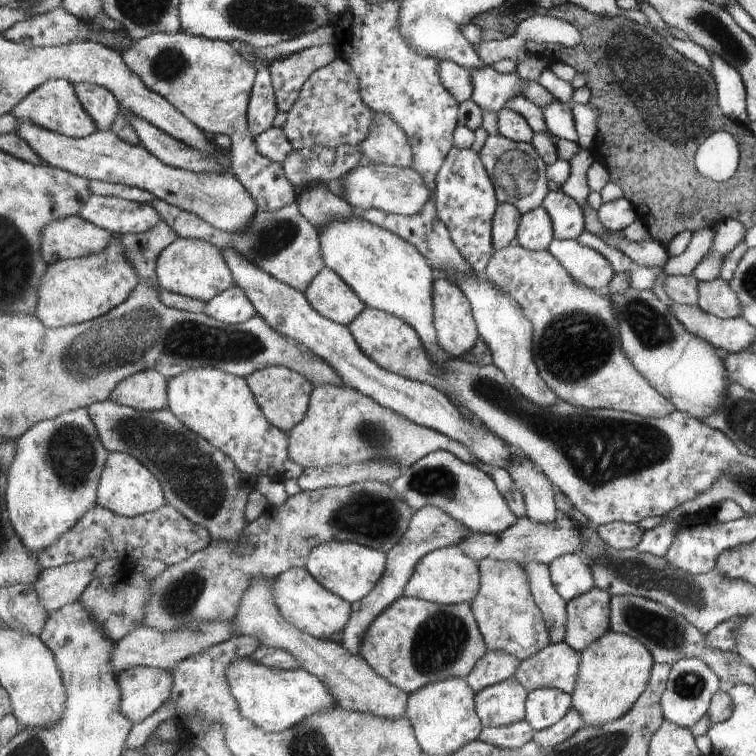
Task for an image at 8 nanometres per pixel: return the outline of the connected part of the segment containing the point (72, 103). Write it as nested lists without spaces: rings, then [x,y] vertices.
[[[51,79],[36,88],[24,98],[13,110],[12,114],[19,121],[33,123],[45,130],[59,133],[74,139],[82,139],[97,132],[97,127],[85,110],[73,83],[67,79]]]

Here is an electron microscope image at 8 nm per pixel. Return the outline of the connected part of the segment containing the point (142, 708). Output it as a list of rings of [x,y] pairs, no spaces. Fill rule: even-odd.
[[[133,667],[118,674],[122,688],[122,711],[135,723],[142,723],[166,704],[174,692],[174,674],[157,667]]]

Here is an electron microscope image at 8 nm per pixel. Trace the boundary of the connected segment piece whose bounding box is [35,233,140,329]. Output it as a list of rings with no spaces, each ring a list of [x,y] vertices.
[[[113,234],[114,242],[102,253],[50,265],[38,289],[39,300],[35,311],[35,316],[48,329],[95,320],[123,304],[130,297],[140,278],[124,257],[126,245],[122,241],[123,235]]]

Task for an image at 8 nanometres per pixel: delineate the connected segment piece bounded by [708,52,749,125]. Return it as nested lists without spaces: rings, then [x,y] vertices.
[[[708,53],[711,61],[709,72],[716,84],[716,99],[722,113],[736,123],[749,123],[745,110],[745,91],[740,74],[721,57]]]

